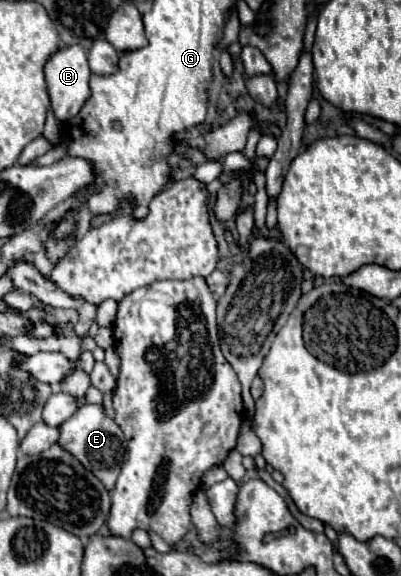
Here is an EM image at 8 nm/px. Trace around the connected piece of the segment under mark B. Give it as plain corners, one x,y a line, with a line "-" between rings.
79,45
61,47
47,61
47,65
45,65
45,81
47,81
47,87
49,87
51,111
53,111
55,119
69,121
81,111
81,107
85,105
85,101
91,95
91,91
89,91
89,77
91,77
91,71
89,71
89,65
87,65
87,53

